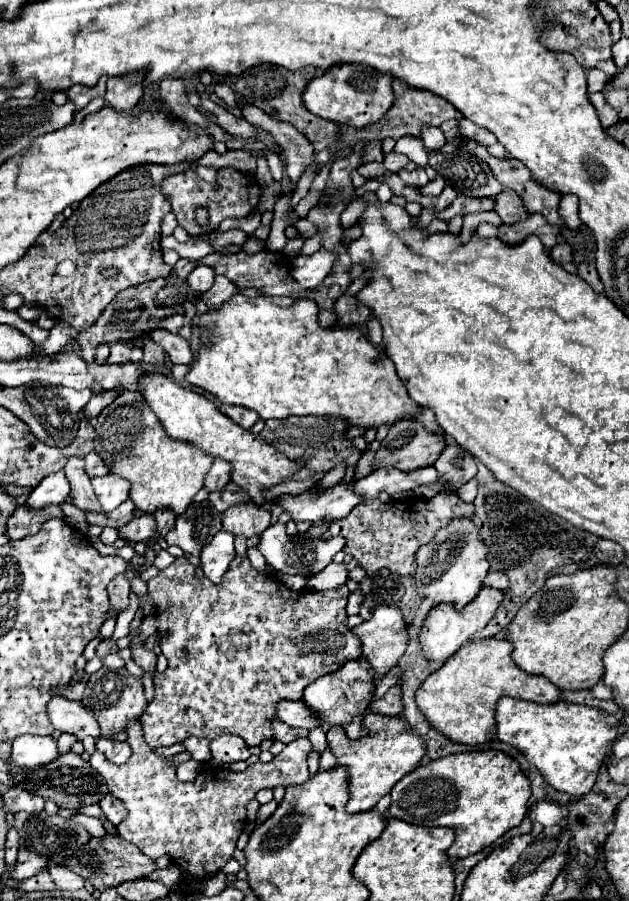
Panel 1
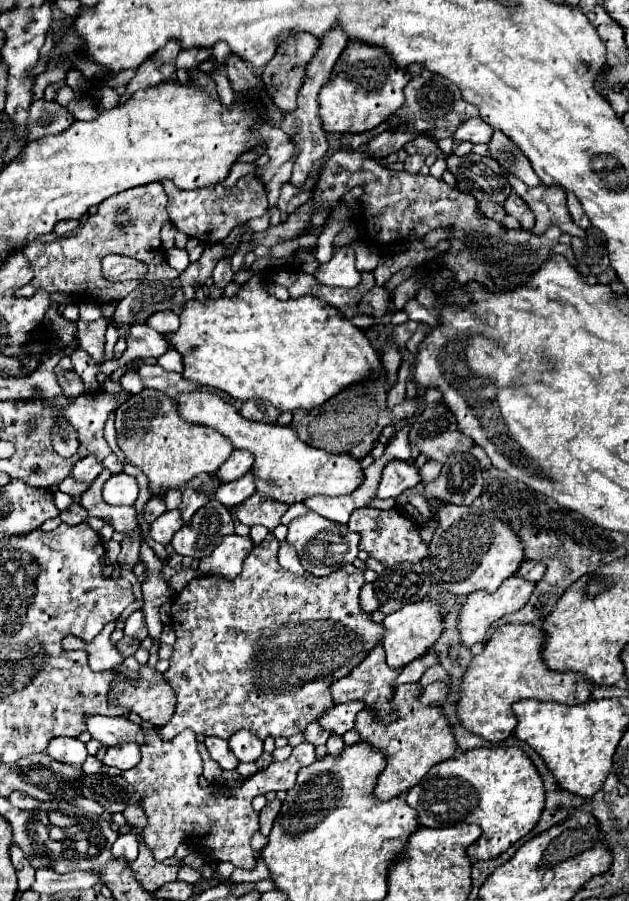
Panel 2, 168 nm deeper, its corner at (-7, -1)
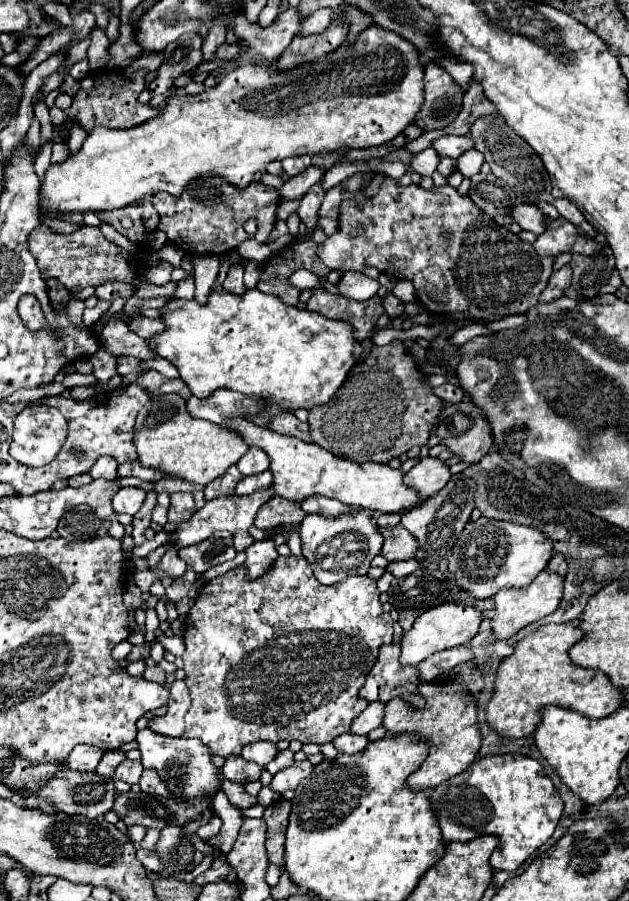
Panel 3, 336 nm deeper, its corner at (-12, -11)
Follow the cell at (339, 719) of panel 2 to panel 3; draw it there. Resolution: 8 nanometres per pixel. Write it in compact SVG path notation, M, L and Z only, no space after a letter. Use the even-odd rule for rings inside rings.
M370 702L368 708L364 708L364 712L360 712L360 716L356 716L356 722L352 720L352 734L360 734L366 736L370 730L378 728L382 722L382 714L384 714L384 704L380 702Z

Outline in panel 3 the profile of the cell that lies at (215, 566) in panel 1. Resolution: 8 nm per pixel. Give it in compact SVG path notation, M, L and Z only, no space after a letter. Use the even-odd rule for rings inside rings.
M264 538L264 540L258 540L252 546L248 546L246 548L246 562L244 562L248 580L262 576L268 570L268 566L276 560L276 556L278 556L278 552L274 548L272 538Z

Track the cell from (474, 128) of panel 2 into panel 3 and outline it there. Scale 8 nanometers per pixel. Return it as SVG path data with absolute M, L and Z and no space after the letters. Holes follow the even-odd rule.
M442 136L432 146L440 156L450 156L450 158L458 158L462 152L474 148L470 136Z

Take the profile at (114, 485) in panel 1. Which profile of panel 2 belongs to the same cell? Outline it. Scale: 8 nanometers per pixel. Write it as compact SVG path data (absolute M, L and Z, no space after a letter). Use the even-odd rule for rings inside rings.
M113 474L105 484L103 484L103 500L107 504L135 504L139 494L137 480L129 474Z

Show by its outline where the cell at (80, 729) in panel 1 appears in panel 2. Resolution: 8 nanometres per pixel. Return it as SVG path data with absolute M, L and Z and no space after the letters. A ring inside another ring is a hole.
M91 716L87 718L87 730L101 744L117 746L123 742L145 744L147 738L139 724L129 722L127 718L107 718L107 716Z

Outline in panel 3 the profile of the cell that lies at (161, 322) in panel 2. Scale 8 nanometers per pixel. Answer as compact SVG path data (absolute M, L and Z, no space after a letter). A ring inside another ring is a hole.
M136 316L130 320L128 324L138 336L142 338L152 338L152 336L158 336L162 332L166 332L166 326L162 320L154 320L154 318L146 318L146 316Z

